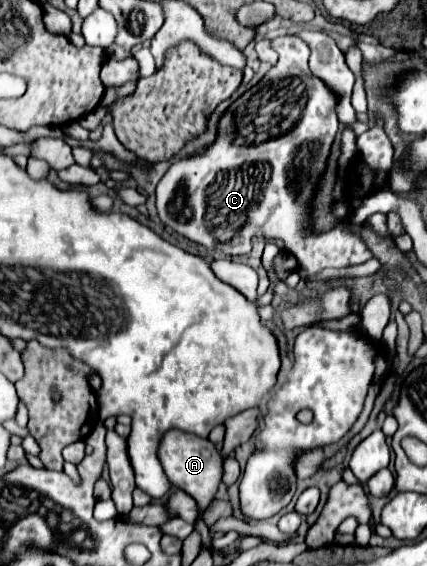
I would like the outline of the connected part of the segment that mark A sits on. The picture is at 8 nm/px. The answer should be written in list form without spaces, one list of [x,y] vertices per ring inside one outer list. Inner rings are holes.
[[[167,431],[161,439],[159,459],[173,487],[189,493],[201,509],[215,499],[219,485],[223,483],[223,457],[209,439],[201,439],[183,431]]]

